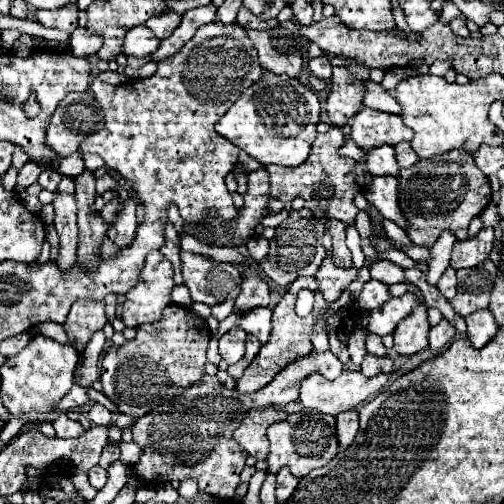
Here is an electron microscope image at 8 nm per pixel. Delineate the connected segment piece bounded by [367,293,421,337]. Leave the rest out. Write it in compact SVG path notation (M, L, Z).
M405 293L401 297L393 297L387 301L381 309L371 309L369 311L369 323L367 331L377 333L377 335L391 335L395 327L417 307L421 301L413 293Z

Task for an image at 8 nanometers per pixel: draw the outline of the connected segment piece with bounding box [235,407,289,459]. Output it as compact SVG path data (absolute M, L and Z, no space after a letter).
M265 407L265 409L253 409L245 413L243 423L235 431L235 441L255 459L267 459L269 453L269 441L267 441L267 429L269 425L283 421L289 417L283 409L277 407Z

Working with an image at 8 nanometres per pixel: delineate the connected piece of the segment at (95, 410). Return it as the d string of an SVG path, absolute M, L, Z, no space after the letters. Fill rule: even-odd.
M93 403L91 409L89 409L89 419L93 425L111 425L113 423L113 413L109 409L105 409L103 405L97 405Z

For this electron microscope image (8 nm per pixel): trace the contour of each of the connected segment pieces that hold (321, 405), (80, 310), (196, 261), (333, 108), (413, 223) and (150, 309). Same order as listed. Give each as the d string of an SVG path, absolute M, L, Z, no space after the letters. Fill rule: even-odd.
M345 371L341 373L337 379L329 381L317 373L311 373L309 377L305 377L301 381L299 387L299 403L305 409L315 409L321 413L329 413L333 417L337 417L339 413L347 411L349 407L355 407L359 403L363 403L365 399L369 399L373 393L377 393L381 387L385 387L389 375L375 375L375 377L365 377L361 371Z
M77 301L73 303L63 327L69 339L75 341L75 349L81 353L89 343L91 335L103 329L105 323L105 301Z
M179 249L179 257L181 257L181 275L185 279L185 285L191 291L193 301L201 301L213 307L215 303L221 303L225 299L235 299L239 295L241 275L233 263L219 263L219 261L213 261L211 257L189 253L183 249Z
M333 67L331 93L327 97L327 117L331 125L347 125L349 119L361 111L365 83L355 79L347 67Z
M455 149L429 159L419 159L413 167L399 173L401 209L409 221L407 235L415 245L433 247L439 233L449 229L457 239L467 239L467 227L491 203L489 179L475 167L471 153Z
M159 251L149 253L145 267L139 275L139 283L131 287L123 303L123 323L141 325L161 319L163 309L171 303L173 289L172 264Z

